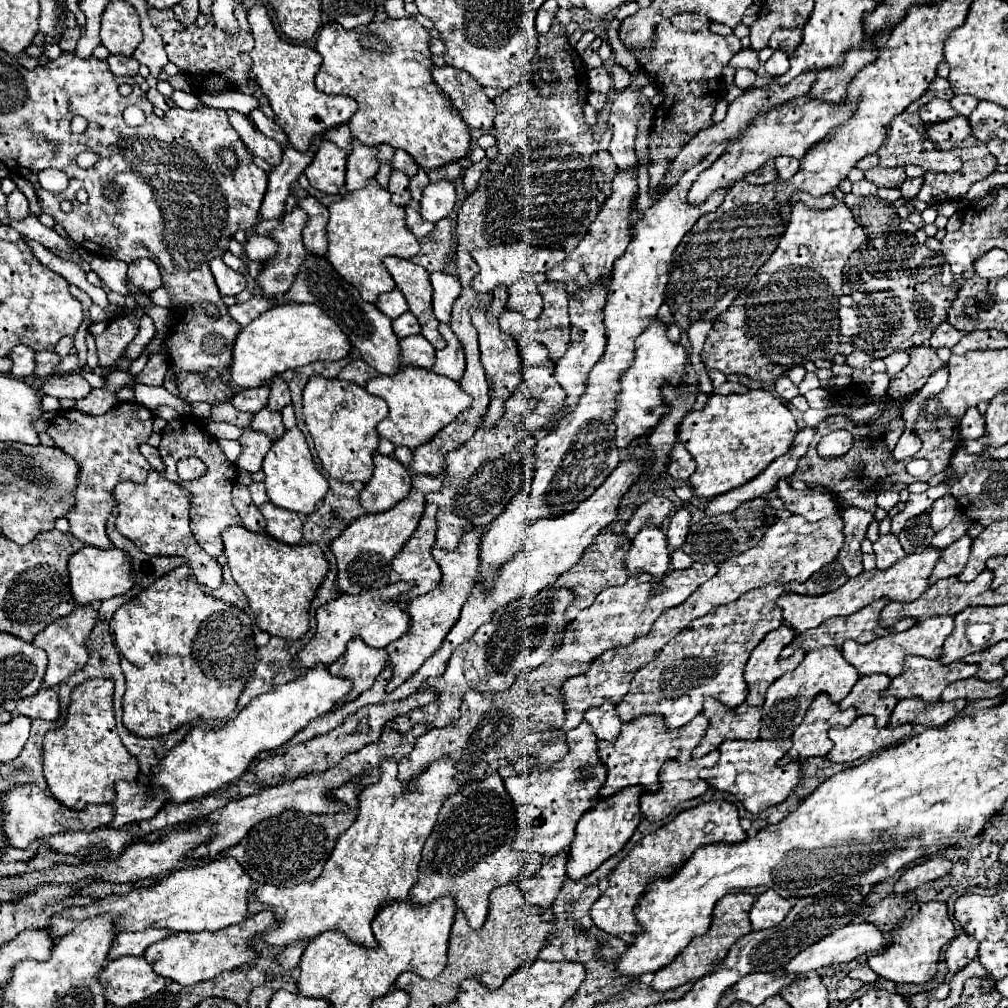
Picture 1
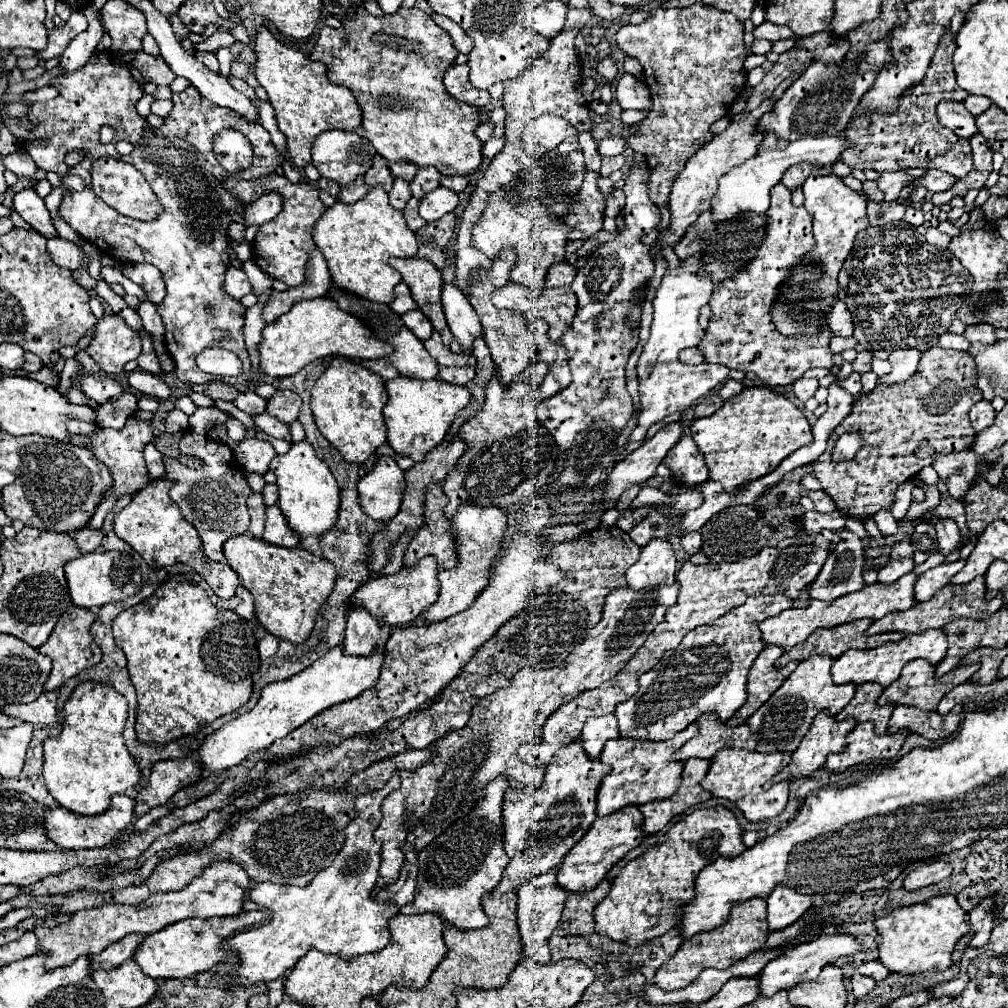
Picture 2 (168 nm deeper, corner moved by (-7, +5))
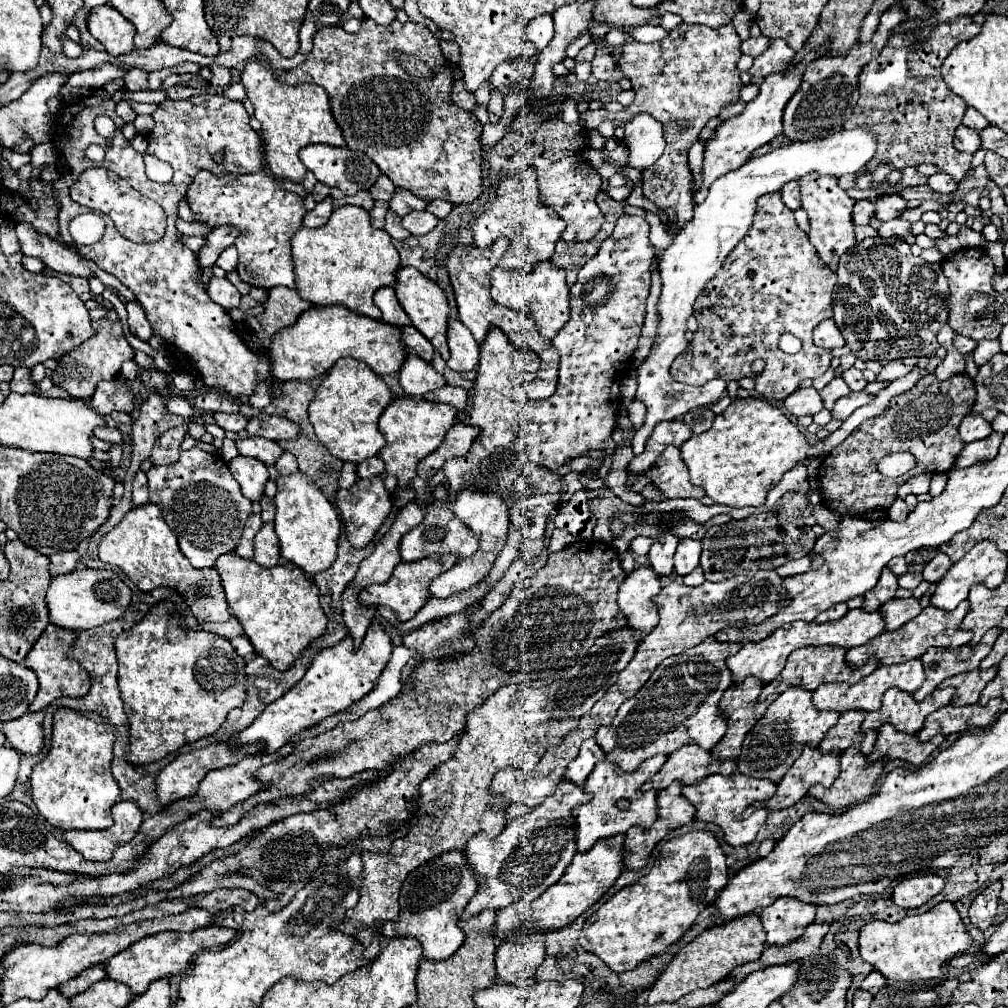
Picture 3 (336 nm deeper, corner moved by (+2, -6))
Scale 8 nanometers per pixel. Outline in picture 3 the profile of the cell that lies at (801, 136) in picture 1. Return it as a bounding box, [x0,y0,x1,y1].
[783,4,905,142]

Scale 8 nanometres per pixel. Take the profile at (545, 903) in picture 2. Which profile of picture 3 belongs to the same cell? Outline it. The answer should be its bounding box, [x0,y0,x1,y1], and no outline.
[495,932,545,984]

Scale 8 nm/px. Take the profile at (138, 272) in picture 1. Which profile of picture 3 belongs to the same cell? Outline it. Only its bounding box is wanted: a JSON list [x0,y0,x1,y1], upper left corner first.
[125,300,153,340]

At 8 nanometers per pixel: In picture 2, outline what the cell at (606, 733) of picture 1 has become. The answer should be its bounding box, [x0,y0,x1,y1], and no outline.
[582,713,620,759]

